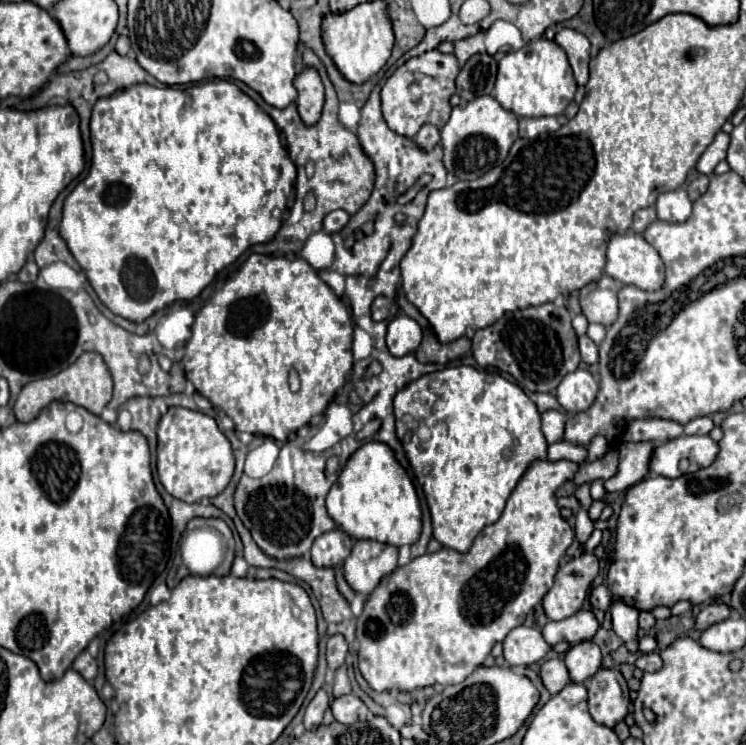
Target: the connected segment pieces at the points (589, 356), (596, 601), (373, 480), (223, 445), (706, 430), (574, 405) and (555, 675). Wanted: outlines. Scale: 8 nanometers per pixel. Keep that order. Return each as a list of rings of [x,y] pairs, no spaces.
[[[580,336],[580,354],[586,364],[598,362],[598,346],[588,336]]]
[[[596,586],[596,588],[592,590],[592,594],[590,594],[590,604],[592,604],[592,608],[606,612],[606,610],[610,608],[610,604],[612,604],[608,588],[606,588],[606,586]]]
[[[370,442],[358,448],[338,482],[326,496],[326,510],[340,530],[354,540],[376,540],[390,546],[416,544],[422,532],[420,502],[408,472],[396,462],[386,444]]]
[[[168,408],[158,426],[158,478],[166,492],[184,502],[218,496],[234,474],[234,454],[214,418],[188,408]]]
[[[706,416],[706,418],[696,418],[696,420],[688,422],[684,426],[684,432],[686,434],[710,434],[712,428],[714,428],[714,422],[712,422],[712,418]]]
[[[574,370],[564,376],[558,386],[556,398],[566,412],[582,412],[588,410],[598,394],[598,382],[588,370]]]
[[[560,658],[544,662],[540,676],[542,676],[542,682],[550,694],[558,694],[570,682],[568,668],[566,668],[564,660],[560,660]]]

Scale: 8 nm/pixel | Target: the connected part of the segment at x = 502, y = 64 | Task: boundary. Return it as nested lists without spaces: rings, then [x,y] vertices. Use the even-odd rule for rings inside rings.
[[[536,38],[524,48],[506,54],[498,62],[498,76],[494,86],[494,98],[498,104],[520,118],[534,116],[558,116],[574,100],[576,80],[568,64],[566,52],[546,38]]]

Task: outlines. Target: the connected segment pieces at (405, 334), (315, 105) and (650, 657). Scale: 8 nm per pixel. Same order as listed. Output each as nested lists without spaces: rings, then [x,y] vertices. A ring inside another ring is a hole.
[[[400,314],[388,322],[386,346],[392,356],[412,354],[418,348],[420,340],[422,340],[422,330],[412,318]]]
[[[304,68],[296,80],[294,86],[298,90],[298,114],[306,126],[316,124],[318,116],[322,116],[322,106],[324,106],[324,86],[314,68]]]
[[[642,653],[635,662],[635,667],[642,671],[655,672],[663,666],[663,661],[658,653]]]

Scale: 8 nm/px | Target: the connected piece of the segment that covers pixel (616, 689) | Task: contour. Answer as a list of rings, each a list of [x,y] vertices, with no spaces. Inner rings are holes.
[[[602,668],[588,682],[588,710],[590,716],[608,728],[620,724],[628,714],[628,684],[620,672]]]

